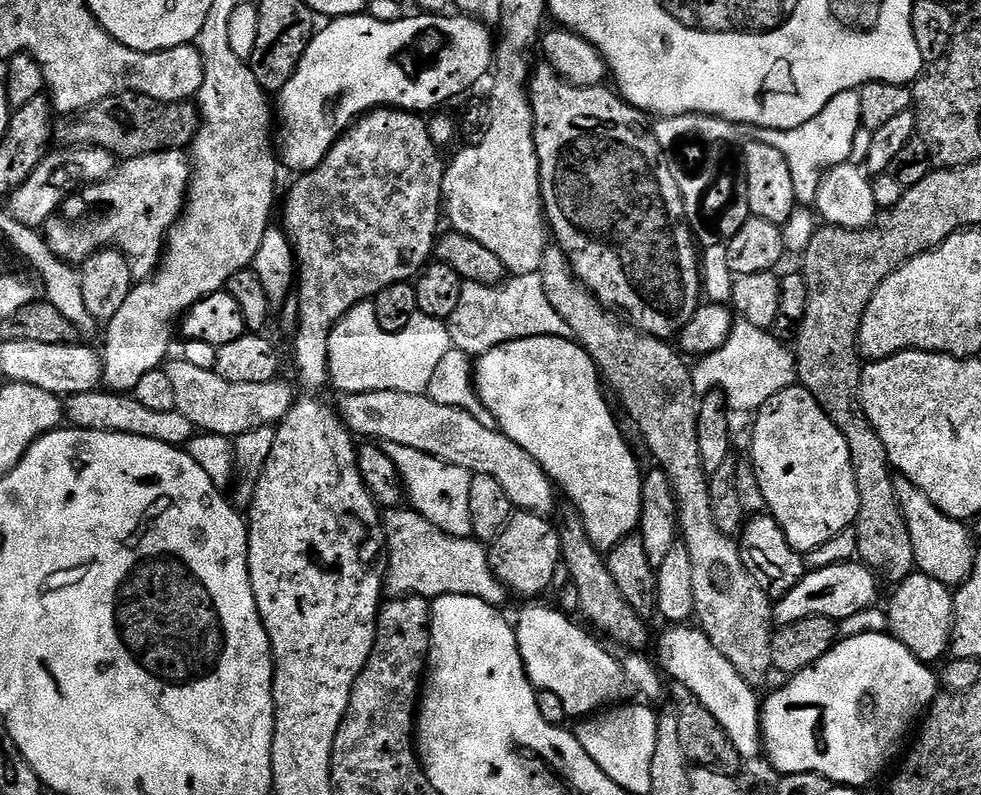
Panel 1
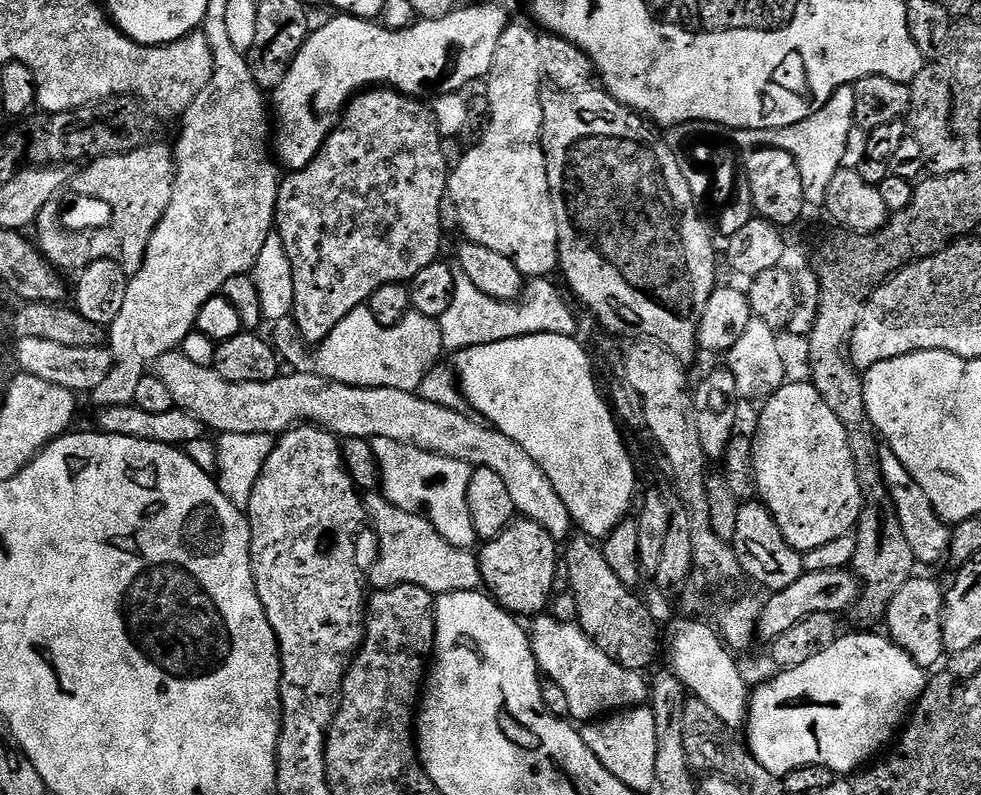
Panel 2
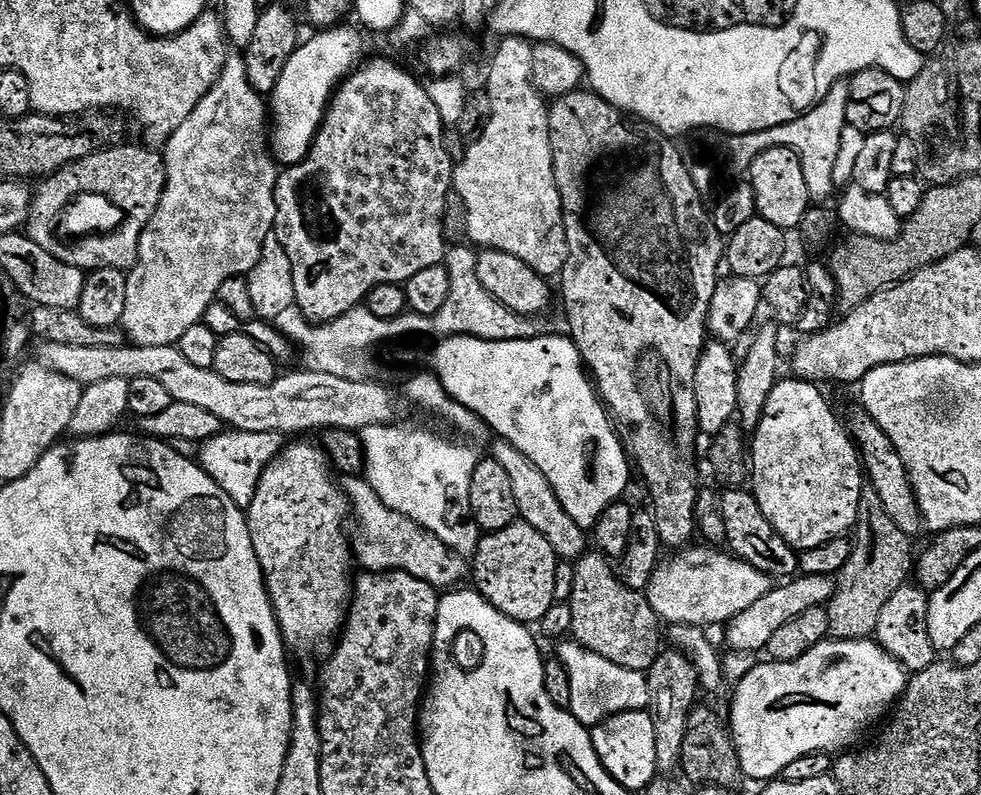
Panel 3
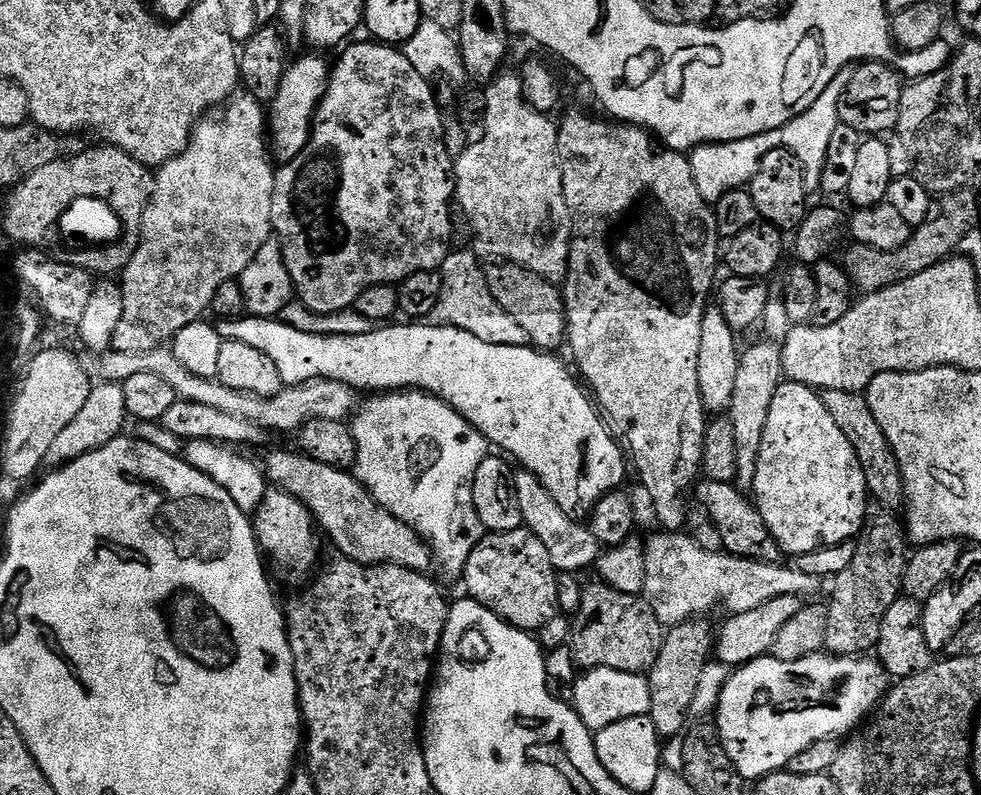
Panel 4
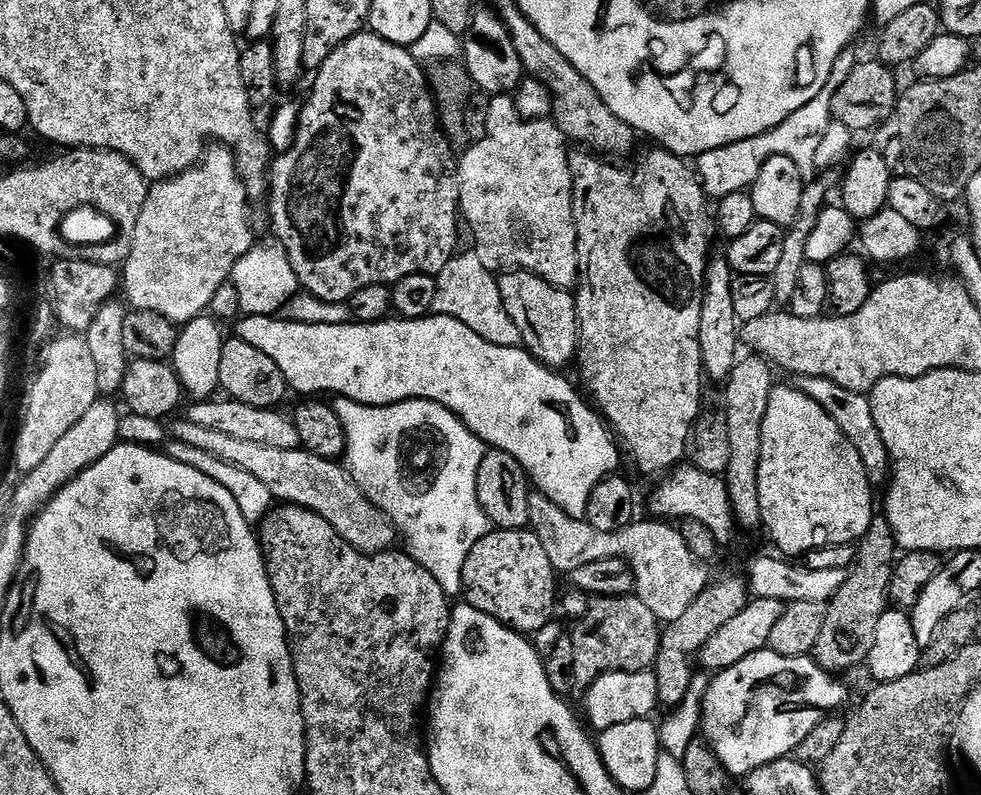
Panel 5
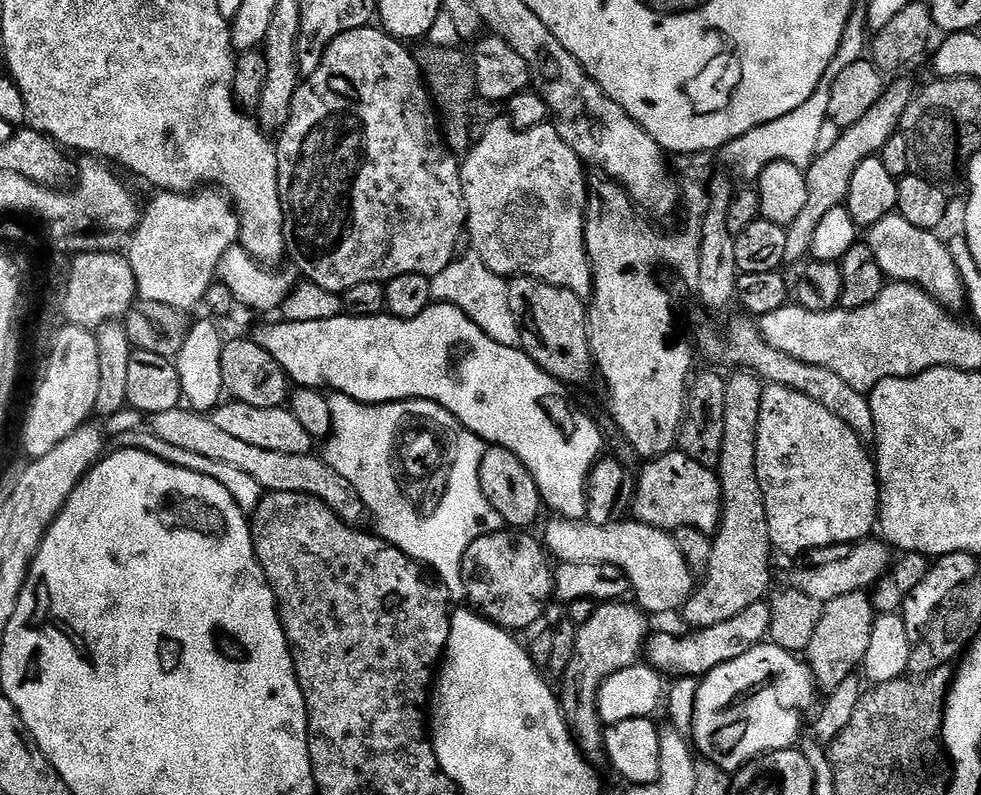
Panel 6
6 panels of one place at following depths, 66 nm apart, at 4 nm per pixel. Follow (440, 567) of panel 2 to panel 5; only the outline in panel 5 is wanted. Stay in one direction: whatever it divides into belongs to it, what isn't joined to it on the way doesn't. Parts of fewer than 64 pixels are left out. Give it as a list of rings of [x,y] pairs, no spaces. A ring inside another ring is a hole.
[[[187,418],[172,428],[171,435],[195,449],[204,450],[207,454],[240,467],[250,474],[254,474],[259,481],[264,482],[273,501],[284,504],[295,504],[298,508],[309,508],[316,512],[350,546],[360,552],[375,554],[386,552],[398,540],[396,525],[356,483],[347,468],[337,461],[318,458],[314,454],[304,451],[303,447],[294,450],[278,450],[278,446],[262,446],[262,442],[246,442],[242,438],[230,438],[230,434],[222,434],[219,430],[206,430],[206,426],[194,426]]]

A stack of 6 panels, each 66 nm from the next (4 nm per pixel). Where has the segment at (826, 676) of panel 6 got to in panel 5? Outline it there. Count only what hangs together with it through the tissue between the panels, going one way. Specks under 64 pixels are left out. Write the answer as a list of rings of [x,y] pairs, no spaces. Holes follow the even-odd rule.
[[[883,518],[873,519],[870,530],[858,541],[856,563],[845,575],[838,594],[829,600],[826,623],[818,637],[814,659],[825,672],[844,674],[867,661],[882,614],[890,607],[888,591],[892,585],[894,565],[898,559],[896,539],[890,522]]]

